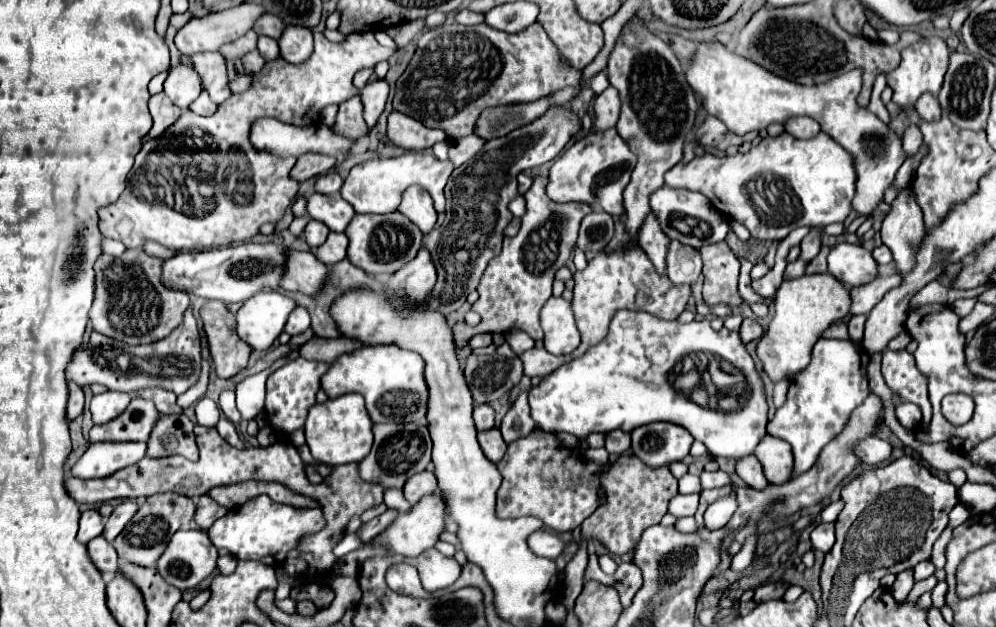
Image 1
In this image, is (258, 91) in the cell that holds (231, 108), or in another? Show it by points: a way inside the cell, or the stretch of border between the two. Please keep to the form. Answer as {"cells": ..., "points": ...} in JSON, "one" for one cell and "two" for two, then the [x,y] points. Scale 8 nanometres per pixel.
{"cells":"one","points":[[244,103]]}

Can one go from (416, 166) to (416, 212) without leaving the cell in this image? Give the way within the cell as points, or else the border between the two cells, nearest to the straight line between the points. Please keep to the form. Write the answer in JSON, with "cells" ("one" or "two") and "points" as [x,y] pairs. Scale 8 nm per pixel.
{"cells":"two","points":[[398,210],[402,193],[412,185],[419,185],[432,196],[434,207],[439,214]]}

